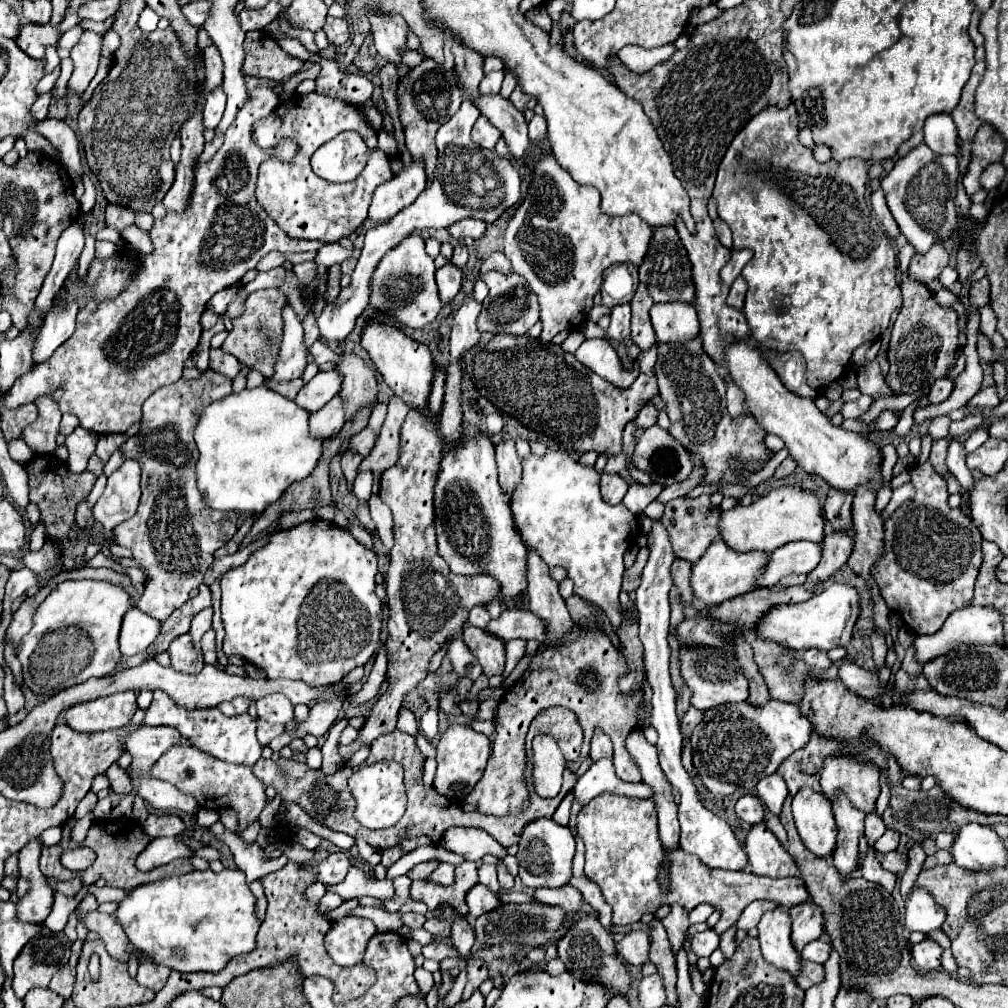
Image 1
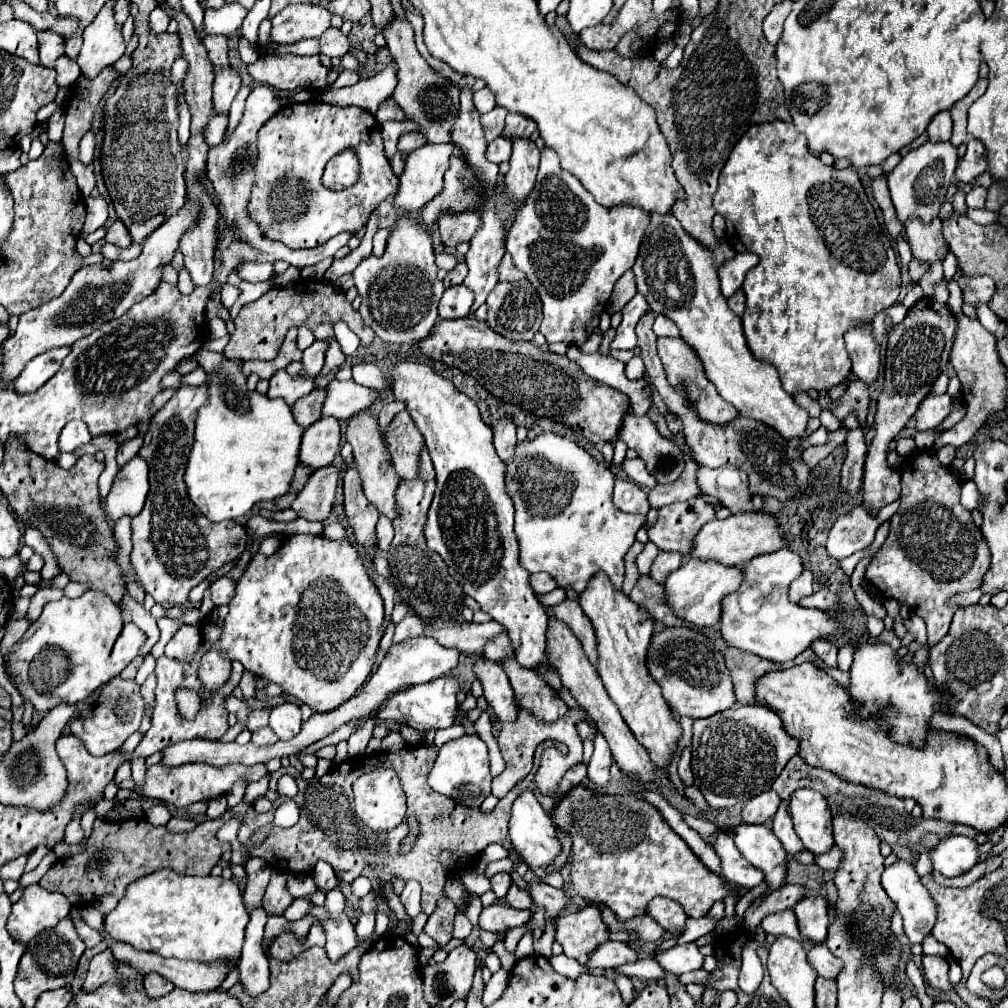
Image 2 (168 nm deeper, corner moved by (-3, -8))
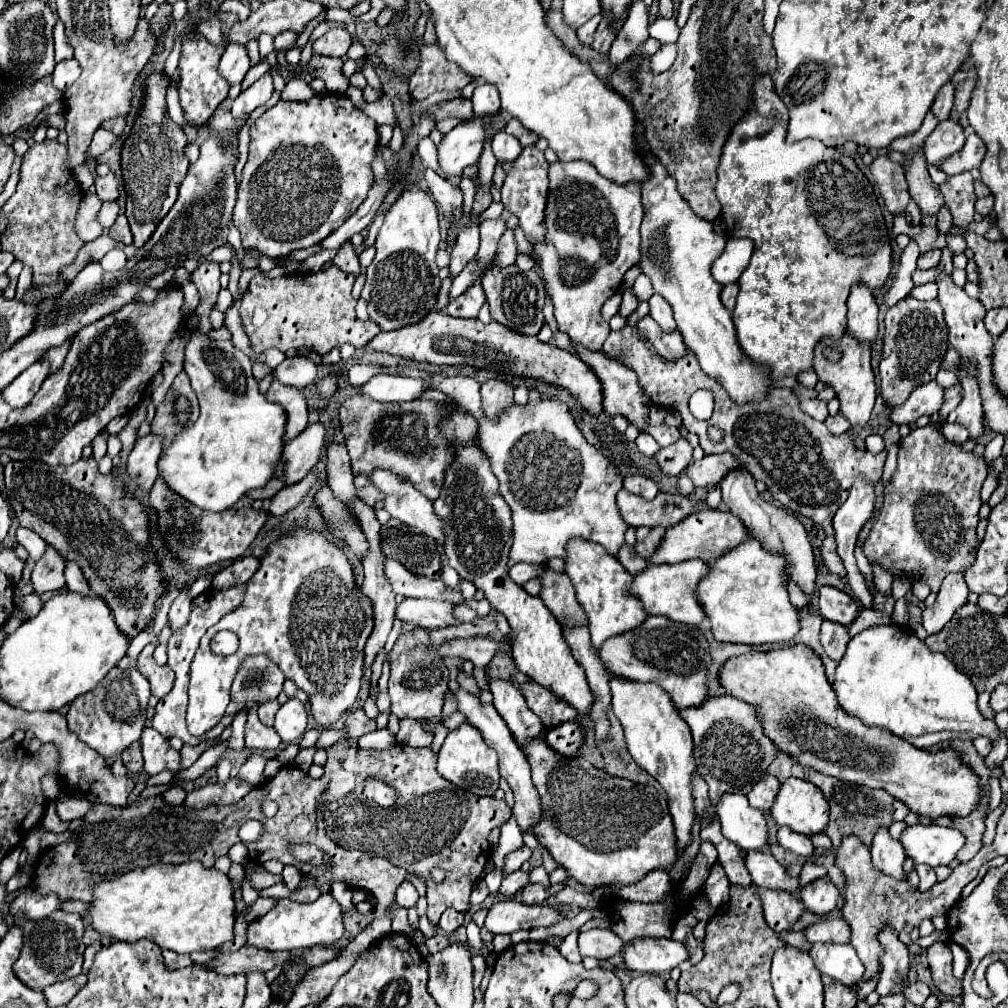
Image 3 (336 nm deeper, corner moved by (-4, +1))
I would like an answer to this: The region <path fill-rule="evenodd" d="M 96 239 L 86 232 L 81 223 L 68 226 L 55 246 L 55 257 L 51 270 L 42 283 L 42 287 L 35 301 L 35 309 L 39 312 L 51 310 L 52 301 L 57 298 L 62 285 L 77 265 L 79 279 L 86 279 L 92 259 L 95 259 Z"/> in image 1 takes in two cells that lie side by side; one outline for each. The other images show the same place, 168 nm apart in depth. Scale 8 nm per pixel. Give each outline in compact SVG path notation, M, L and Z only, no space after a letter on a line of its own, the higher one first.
M73 223L68 226L55 246L55 257L51 270L42 283L42 287L35 301L35 309L39 312L51 310L52 301L57 298L62 285L77 265L79 256L85 245L85 226Z
M85 233L85 245L77 261L77 275L79 279L86 279L92 259L95 259L96 239L91 234Z

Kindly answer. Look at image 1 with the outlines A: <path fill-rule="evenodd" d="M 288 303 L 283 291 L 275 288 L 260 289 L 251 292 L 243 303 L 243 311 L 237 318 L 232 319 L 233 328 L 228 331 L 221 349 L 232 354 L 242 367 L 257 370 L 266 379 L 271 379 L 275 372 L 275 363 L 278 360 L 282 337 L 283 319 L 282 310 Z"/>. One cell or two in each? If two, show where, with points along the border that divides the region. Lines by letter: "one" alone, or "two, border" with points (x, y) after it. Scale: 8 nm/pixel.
A: one

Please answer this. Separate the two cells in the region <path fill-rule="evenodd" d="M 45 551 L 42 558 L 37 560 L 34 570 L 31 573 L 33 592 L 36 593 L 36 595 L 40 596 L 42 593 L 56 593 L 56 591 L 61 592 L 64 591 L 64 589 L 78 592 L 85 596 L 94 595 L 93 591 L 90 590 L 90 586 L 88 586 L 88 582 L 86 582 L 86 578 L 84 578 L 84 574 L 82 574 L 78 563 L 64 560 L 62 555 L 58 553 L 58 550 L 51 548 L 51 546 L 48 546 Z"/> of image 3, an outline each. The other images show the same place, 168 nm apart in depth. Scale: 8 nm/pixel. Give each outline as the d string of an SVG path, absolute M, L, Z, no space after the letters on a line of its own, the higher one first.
M48 546L42 558L37 560L31 573L33 592L36 595L42 593L56 593L64 591L66 581L64 576L65 560L57 549Z
M65 560L64 576L66 590L78 592L85 596L94 595L88 586L88 582L86 582L86 578L84 578L84 574L82 574L80 566L75 561Z

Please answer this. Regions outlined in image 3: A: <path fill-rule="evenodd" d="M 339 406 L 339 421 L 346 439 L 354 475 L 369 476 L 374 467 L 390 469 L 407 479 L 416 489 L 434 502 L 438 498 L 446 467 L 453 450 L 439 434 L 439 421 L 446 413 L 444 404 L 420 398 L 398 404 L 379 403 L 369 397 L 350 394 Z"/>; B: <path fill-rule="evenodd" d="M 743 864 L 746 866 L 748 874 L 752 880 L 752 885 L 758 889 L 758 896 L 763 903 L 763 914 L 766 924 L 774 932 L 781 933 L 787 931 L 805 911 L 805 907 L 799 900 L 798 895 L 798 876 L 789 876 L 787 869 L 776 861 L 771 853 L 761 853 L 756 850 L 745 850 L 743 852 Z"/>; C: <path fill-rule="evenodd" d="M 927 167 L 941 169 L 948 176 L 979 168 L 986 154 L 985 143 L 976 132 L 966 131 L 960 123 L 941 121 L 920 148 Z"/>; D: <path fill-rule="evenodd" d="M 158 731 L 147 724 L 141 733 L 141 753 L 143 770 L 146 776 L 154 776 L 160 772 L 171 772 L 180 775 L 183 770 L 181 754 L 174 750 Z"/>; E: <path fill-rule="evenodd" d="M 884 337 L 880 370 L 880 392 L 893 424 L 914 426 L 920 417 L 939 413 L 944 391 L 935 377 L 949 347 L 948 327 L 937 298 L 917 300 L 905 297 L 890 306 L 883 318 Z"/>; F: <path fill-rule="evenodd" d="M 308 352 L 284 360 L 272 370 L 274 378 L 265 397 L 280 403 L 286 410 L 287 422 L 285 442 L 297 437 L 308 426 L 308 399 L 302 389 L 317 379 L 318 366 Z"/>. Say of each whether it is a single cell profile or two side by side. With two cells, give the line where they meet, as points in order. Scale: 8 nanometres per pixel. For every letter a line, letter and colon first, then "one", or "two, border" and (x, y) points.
A: one
B: two, border (758, 889), (769, 887), (781, 889), (795, 895)
C: two, border (966, 133), (959, 151), (949, 156), (941, 164), (941, 168)
D: one
E: two, border (934, 380), (920, 384), (902, 404), (887, 408)
F: two, border (274, 376), (285, 384), (301, 389)

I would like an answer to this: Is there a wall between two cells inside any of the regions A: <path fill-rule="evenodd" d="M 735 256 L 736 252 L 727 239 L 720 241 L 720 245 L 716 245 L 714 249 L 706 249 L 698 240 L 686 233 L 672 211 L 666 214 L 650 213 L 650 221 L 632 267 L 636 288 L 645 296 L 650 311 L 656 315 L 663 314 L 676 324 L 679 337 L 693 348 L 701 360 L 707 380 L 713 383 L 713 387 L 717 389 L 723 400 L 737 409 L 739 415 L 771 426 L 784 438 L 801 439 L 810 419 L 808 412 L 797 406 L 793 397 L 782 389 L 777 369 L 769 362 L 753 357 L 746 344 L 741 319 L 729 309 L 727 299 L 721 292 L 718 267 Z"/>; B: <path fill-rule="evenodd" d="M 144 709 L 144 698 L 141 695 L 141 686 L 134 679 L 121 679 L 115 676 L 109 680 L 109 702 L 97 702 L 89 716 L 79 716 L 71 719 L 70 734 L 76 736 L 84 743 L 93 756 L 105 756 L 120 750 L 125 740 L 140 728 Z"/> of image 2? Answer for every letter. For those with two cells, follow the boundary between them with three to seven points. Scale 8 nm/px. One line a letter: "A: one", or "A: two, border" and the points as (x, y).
A: one
B: one

